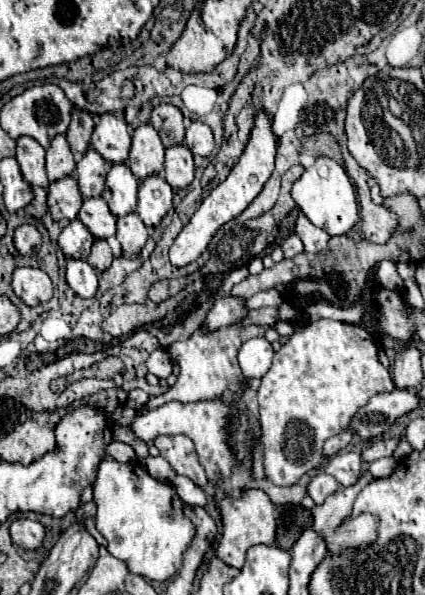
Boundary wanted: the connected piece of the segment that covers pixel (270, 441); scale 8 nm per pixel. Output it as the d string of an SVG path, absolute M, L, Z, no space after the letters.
M317 320L301 330L295 330L281 350L275 352L273 364L261 378L261 386L257 390L267 478L277 486L291 486L299 482L307 470L319 464L323 456L323 442L349 428L351 418L369 402L371 396L379 392L391 392L393 388L395 384L389 376L389 370L377 360L377 344L361 326L337 320Z

